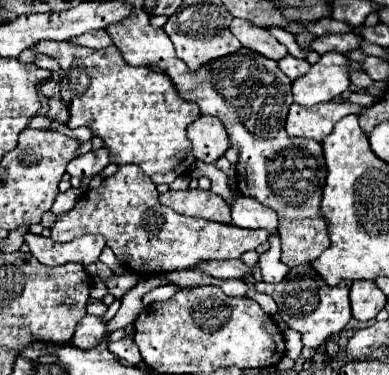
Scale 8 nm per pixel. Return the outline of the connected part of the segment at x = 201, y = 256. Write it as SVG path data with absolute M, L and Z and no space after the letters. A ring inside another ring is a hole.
M127 164L119 166L119 170L101 182L99 188L89 190L85 196L79 198L73 210L57 216L57 222L51 228L51 238L57 242L69 242L83 234L101 234L107 242L107 246L113 250L117 260L127 266L129 270L137 272L139 276L159 274L159 272L173 272L173 270L185 270L201 260L225 260L225 258L239 258L247 250L255 250L259 244L267 240L269 232L263 230L243 230L231 224L219 224L219 222L207 222L203 218L187 218L171 208L163 206L159 202L159 194L155 190L155 184L149 176L141 172L139 166Z

